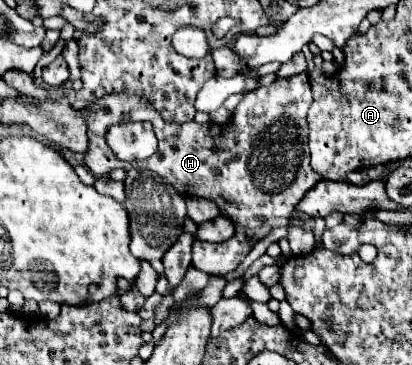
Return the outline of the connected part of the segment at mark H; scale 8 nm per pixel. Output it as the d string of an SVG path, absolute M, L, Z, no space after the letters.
M304 72L290 78L278 78L268 88L258 88L246 94L236 106L232 120L224 126L212 122L164 122L160 114L138 96L108 94L86 110L90 138L86 166L94 176L104 176L112 168L126 168L122 162L114 162L114 154L106 144L108 126L118 122L151 122L158 150L142 162L142 168L154 170L184 196L216 202L220 214L232 220L236 228L234 236L226 242L212 244L196 240L192 246L194 268L210 276L224 276L238 268L254 244L268 236L272 228L286 226L296 204L320 180L320 176L312 172L308 156L306 112L310 104L312 92L308 74Z

